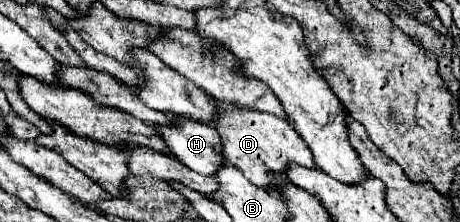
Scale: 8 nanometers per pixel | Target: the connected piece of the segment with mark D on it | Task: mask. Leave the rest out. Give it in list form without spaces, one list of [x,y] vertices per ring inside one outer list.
[[[218,102],[218,108],[222,108],[222,120],[212,126],[220,134],[226,164],[236,166],[248,180],[252,180],[252,184],[258,184],[260,188],[266,188],[270,192],[276,188],[276,180],[268,176],[268,172],[284,172],[288,162],[296,162],[308,168],[314,166],[308,146],[286,120],[240,104]]]

